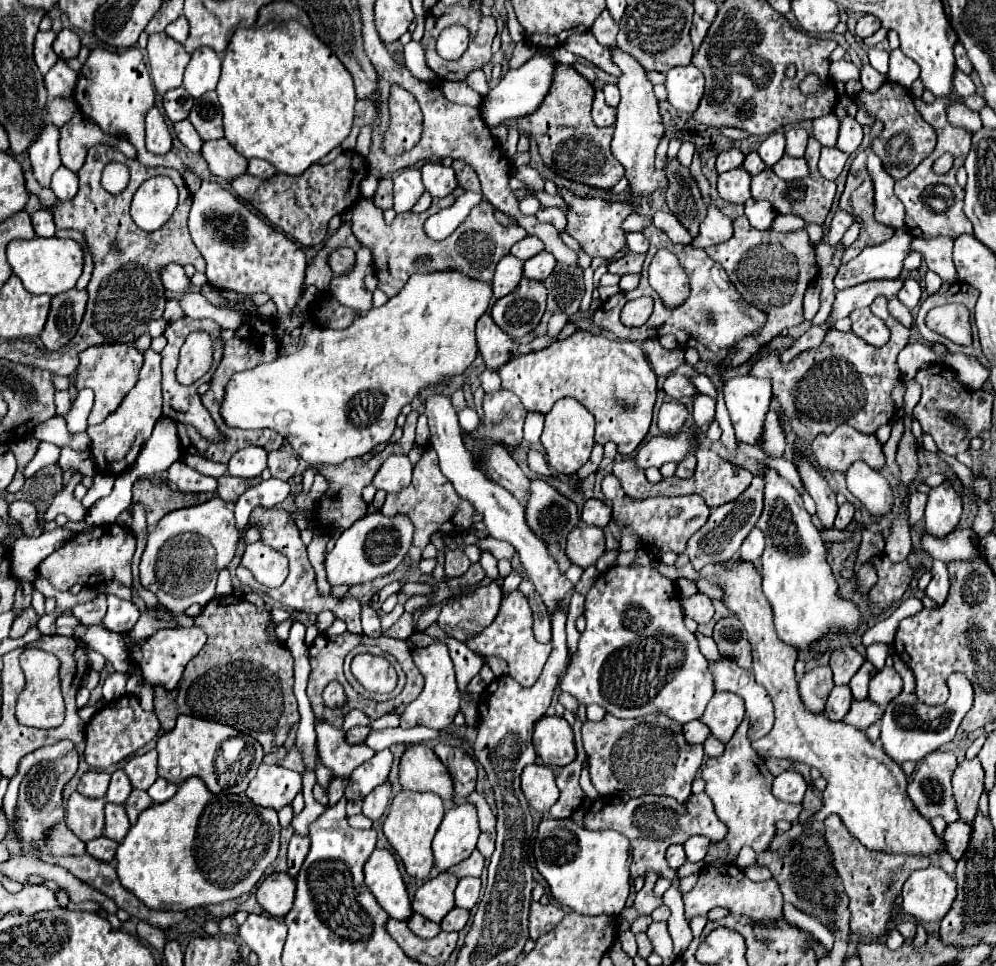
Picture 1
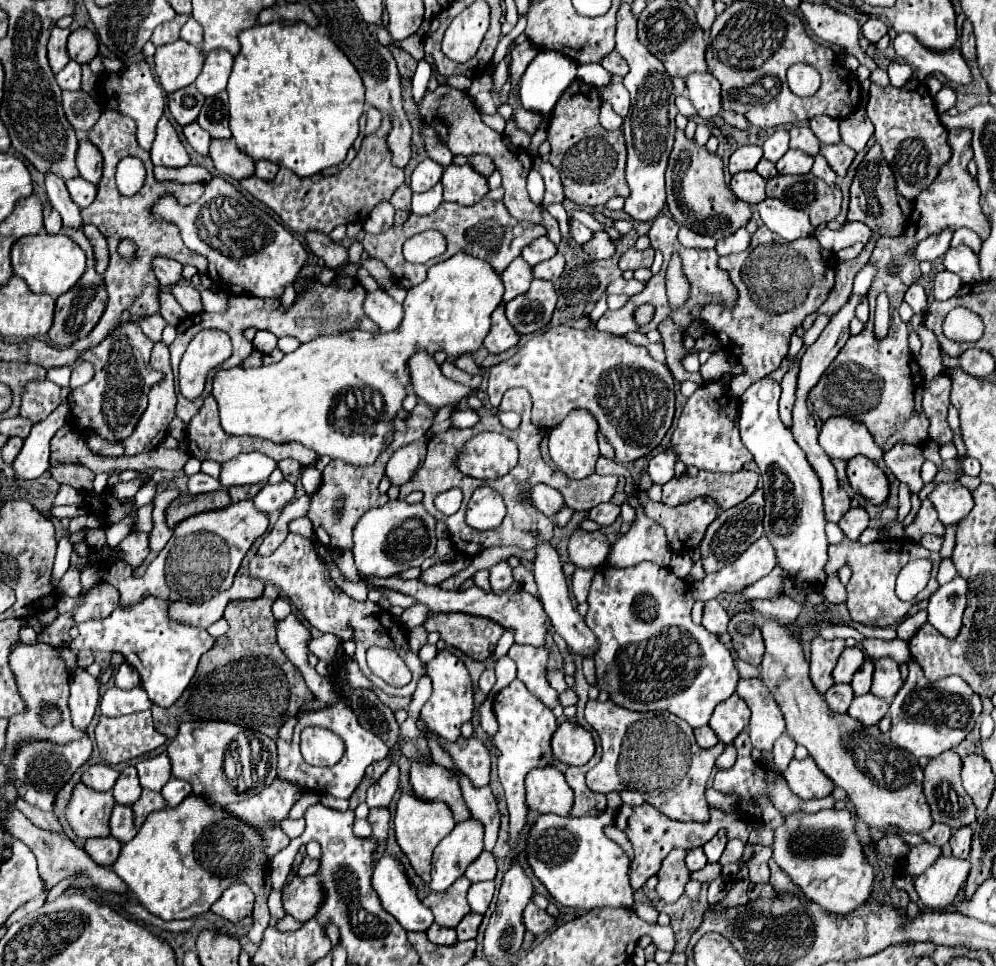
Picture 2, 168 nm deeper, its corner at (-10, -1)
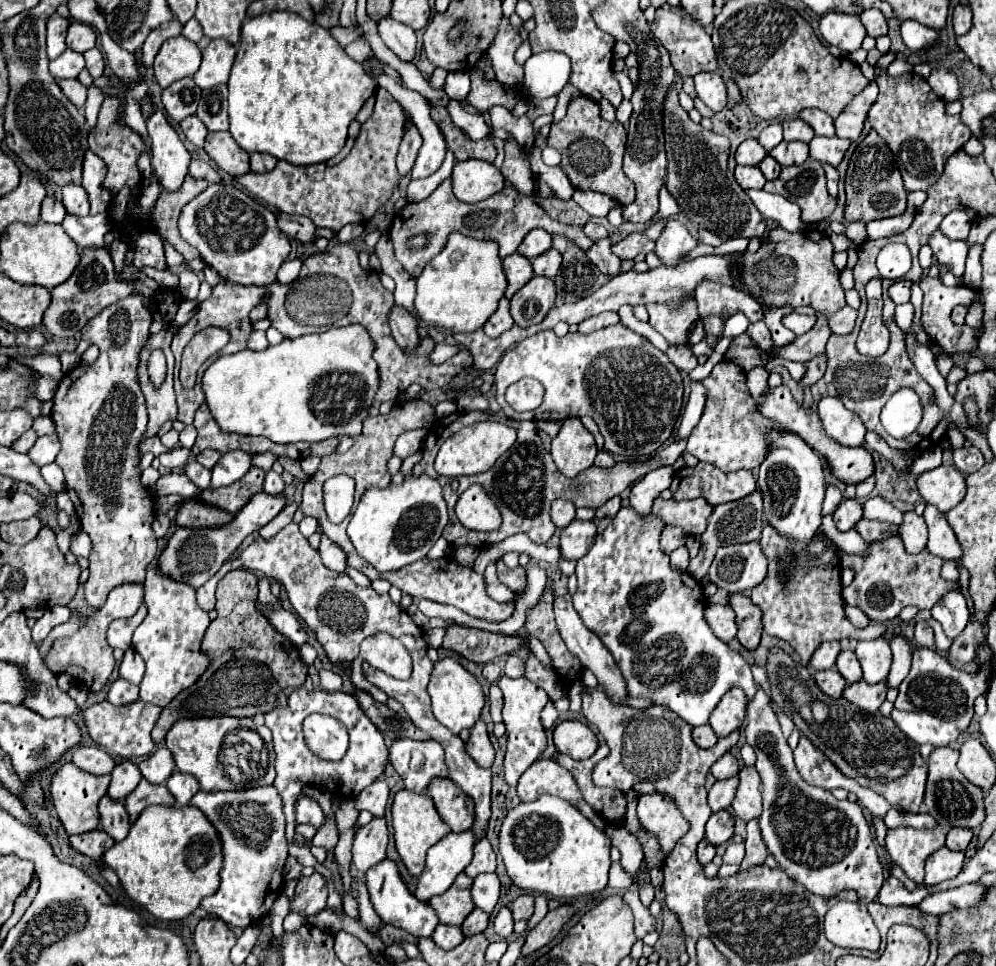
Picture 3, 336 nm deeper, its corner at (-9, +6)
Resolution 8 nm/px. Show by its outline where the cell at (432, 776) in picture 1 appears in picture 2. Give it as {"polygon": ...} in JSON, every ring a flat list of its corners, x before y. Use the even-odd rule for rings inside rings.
{"polygon":[[434,762,432,768,420,768,420,764,412,764,410,784,414,786,418,798,444,802,452,810,456,822,464,822,470,818,470,812,462,800,458,776,454,776,454,772,440,768]]}

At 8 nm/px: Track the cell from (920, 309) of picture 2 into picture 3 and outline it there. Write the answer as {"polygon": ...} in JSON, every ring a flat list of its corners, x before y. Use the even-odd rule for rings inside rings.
{"polygon":[[901,279,901,281,895,281,893,285,891,285,891,289,889,289,889,295,891,295,891,299,895,301,895,303,907,303,909,299,911,299,911,281,905,281,905,279]]}

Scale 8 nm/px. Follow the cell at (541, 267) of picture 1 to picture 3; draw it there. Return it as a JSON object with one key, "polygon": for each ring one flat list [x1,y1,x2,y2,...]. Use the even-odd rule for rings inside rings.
{"polygon":[[549,249,543,255,539,255,533,261,533,271,535,275,545,275,545,277,555,277,561,267,561,253,557,249]]}

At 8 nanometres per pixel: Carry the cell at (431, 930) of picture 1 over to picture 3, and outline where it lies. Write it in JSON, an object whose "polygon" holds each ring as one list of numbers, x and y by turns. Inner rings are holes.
{"polygon":[[437,925,431,939,441,947,441,949,453,949,463,941,463,933,459,927,449,927,449,925]]}

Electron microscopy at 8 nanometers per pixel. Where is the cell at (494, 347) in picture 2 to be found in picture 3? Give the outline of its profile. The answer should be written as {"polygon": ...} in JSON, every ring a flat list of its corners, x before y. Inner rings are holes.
{"polygon":[[501,299,497,311,483,325,483,331,487,337,499,337,501,333,509,331,511,327,513,327,513,319,509,315,509,299]]}

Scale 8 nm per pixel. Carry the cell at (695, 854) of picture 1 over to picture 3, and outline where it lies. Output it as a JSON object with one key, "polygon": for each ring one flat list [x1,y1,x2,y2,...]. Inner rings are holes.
{"polygon":[[717,811,711,815,711,819,707,821,707,833,705,833,705,839,711,843,711,845,721,845,725,841,729,841,733,837,733,817,729,811]]}

